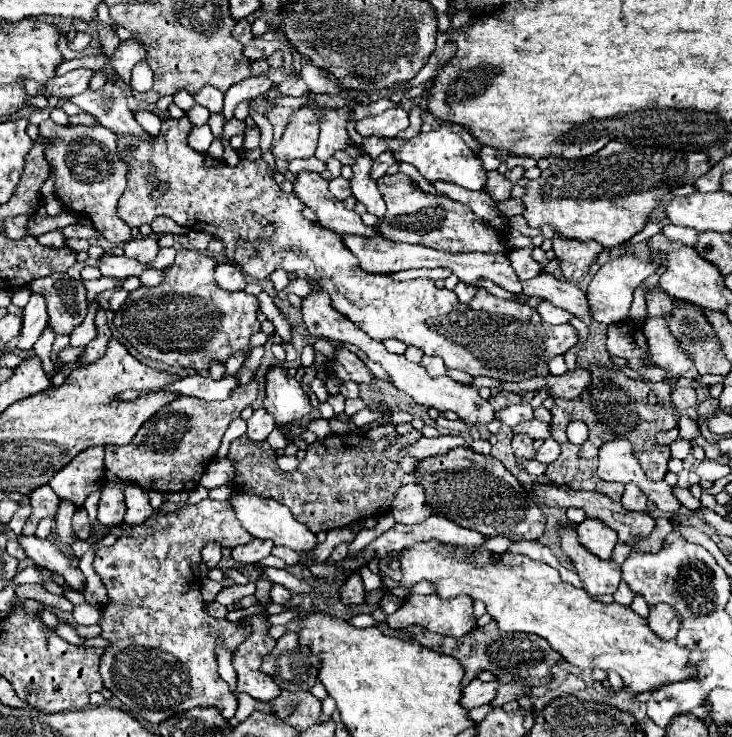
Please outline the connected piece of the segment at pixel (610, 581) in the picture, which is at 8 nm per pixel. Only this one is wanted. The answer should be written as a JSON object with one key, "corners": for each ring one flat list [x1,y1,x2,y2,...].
{"corners":[[562,528,558,536,562,550,572,558,576,566,576,572,582,580,582,588,592,598,598,598,602,594,614,594,622,578,620,566,612,560,600,560,586,548,582,548,578,542,578,534,572,528]]}

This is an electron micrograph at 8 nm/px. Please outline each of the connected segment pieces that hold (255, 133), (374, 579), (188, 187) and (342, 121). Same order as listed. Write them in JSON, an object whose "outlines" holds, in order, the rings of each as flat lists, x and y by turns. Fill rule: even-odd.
{"outlines":[[[258,126,246,128,242,150,256,150,256,148,258,148,258,140,260,140,260,128,258,128]],[[362,566,359,571,364,583,366,593,382,588,382,582,379,574,374,574,373,572,371,572,368,566]],[[182,116,178,120,164,118,158,138,126,138,124,134,118,134,118,154,122,154,122,160,130,166,128,186,118,202,118,216,130,226,140,228,142,224,150,224,158,216,168,216,176,224,202,230,212,234,214,238,220,238,224,244,222,254,236,262,238,266,244,266,246,274,250,274,254,280,266,280,274,270,282,268,286,272,294,272,296,278,314,282,314,290,322,290,330,296,332,306,350,318,356,326,360,326,370,338,374,340,388,340,398,338,406,342,408,346,420,348,426,356,440,356,446,364,446,368,458,368,470,376,488,376,496,380,506,382,522,382,534,376,546,376,548,374,548,360,566,354,576,342,578,332,570,324,552,326,542,322,536,308,518,304,518,302,506,302,496,296,492,296,488,290,480,288,472,302,462,304,458,302,456,294,450,290,438,290,430,278,418,278,418,280,392,280,384,274,370,274,364,272,358,262,354,260,354,254,346,250,342,244,342,238,334,234,332,230,326,230,324,226,310,222,302,216,304,204,294,194,284,194,278,184,272,178,272,170,264,160,242,160,236,168,228,166,222,160,216,160,204,152,196,152,188,146,188,134,192,130,192,122,188,116],[150,166,154,166,154,186,146,182,150,174],[160,184,168,184,168,190,152,198,152,190,156,190],[266,224,272,224,276,230,272,238,262,240,260,232]],[[350,108,322,110,322,112,326,120,320,122,320,140,318,140,318,150,314,156,326,164,334,156,334,152,346,148,346,140,348,140,346,122,350,118]]]}

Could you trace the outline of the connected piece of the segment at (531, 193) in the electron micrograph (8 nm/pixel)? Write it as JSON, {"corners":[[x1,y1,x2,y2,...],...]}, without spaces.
{"corners":[[610,142,588,158,558,160,538,180,530,180,522,196,522,216,532,228,540,228,544,238,558,234,570,240,596,240,604,248,616,248,644,228,650,212,674,186,694,184,710,168,712,164,706,152,660,152,658,148,634,148,630,144]]}

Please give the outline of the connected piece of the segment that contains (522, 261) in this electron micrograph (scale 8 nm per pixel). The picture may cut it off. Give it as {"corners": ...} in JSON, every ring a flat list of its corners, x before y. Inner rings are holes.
{"corners":[[532,244,526,246,526,248,516,248,516,250,510,250,508,258,510,258,510,264,512,268,516,270,518,278,520,280,530,280,534,276,538,276,542,272,542,266,532,258]]}

